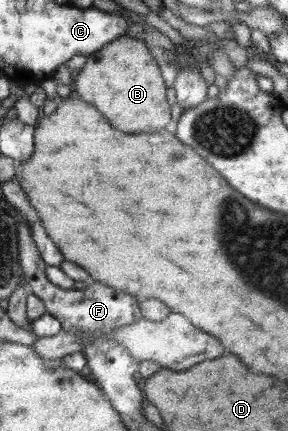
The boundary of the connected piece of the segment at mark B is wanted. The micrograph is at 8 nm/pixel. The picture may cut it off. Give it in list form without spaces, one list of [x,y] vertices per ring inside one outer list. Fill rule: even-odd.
[[[125,34],[103,46],[97,53],[90,54],[83,68],[74,74],[71,89],[83,101],[99,106],[99,110],[103,110],[103,114],[107,114],[107,118],[111,118],[119,130],[127,130],[127,134],[149,132],[153,128],[161,130],[171,122],[171,112],[165,98],[167,86],[161,78],[155,57],[142,38]]]

